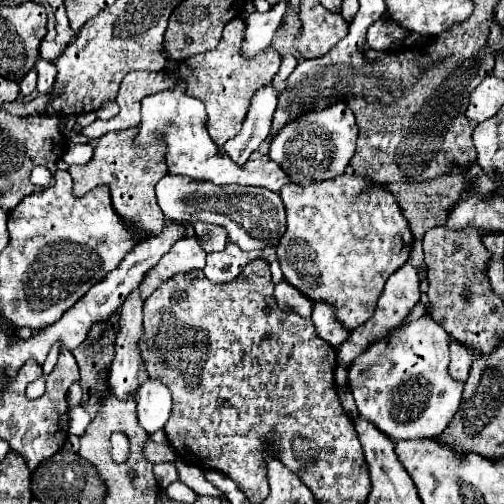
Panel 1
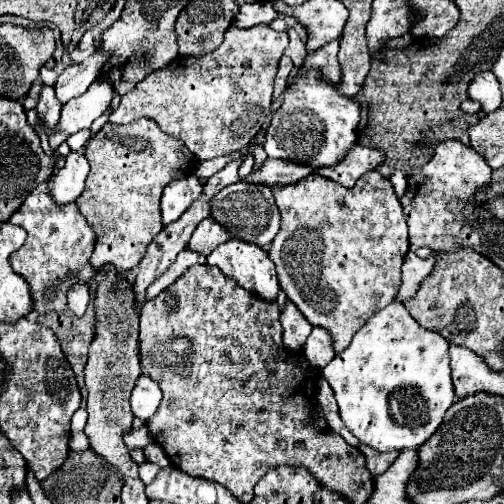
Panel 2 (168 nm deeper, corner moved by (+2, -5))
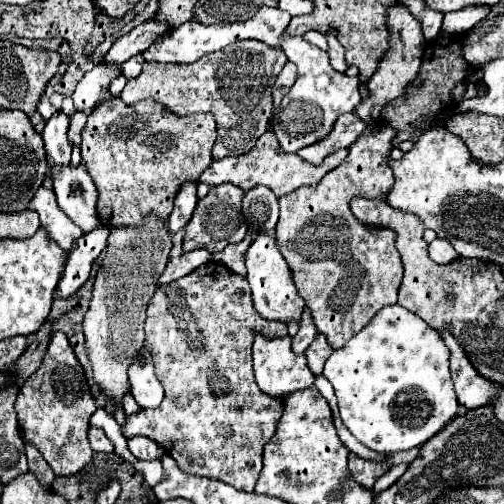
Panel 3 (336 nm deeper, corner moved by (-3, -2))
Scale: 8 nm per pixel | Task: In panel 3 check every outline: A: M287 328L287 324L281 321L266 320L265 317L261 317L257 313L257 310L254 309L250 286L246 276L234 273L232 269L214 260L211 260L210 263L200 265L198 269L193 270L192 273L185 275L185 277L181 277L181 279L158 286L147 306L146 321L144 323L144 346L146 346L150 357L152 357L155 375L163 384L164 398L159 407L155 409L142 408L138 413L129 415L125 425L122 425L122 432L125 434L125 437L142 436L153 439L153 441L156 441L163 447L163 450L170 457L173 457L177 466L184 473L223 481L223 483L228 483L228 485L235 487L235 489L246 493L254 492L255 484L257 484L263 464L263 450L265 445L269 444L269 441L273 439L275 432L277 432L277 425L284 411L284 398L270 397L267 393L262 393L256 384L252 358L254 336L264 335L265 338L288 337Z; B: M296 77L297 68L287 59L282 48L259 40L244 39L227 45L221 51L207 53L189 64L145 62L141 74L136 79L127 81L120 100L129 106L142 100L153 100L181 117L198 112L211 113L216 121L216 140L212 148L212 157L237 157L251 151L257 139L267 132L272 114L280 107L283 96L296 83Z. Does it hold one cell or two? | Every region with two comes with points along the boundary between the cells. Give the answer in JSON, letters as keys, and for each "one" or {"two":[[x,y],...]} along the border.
{"A":"one","B":{"two":[[287,59],[276,74],[271,88],[271,102],[275,110]]}}

